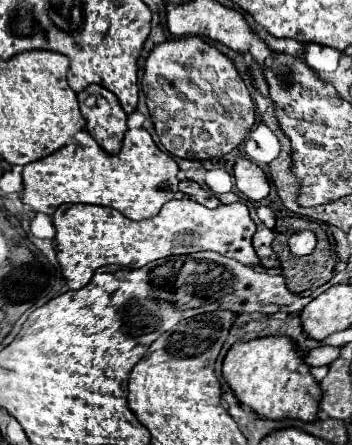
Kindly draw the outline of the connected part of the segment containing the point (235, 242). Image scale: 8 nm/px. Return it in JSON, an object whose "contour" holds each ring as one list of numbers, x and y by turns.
{"contour":[[188,197,172,199,156,217,144,221,132,221,110,207,60,205,52,215,52,221,56,227,56,257,70,289,86,287,96,269,104,265,116,263,124,267,144,267,162,257,199,251,216,251,244,265,258,265,258,257,252,247,256,225,248,215,246,203,240,201,208,209]]}

